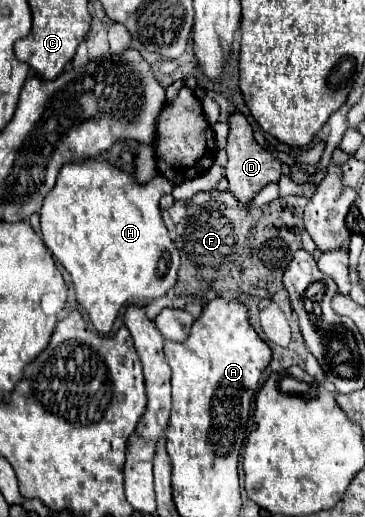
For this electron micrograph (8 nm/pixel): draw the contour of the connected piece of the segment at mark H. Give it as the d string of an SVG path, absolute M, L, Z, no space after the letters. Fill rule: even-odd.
M84 158L80 162L66 164L58 174L56 186L44 198L44 206L40 210L42 240L52 256L72 276L76 300L88 312L90 322L100 334L108 334L112 330L122 306L160 298L174 288L180 256L168 236L158 206L160 198L170 194L173 188L174 184L162 176L156 176L148 184L136 184L134 176L122 172L116 164L110 164L104 158Z

